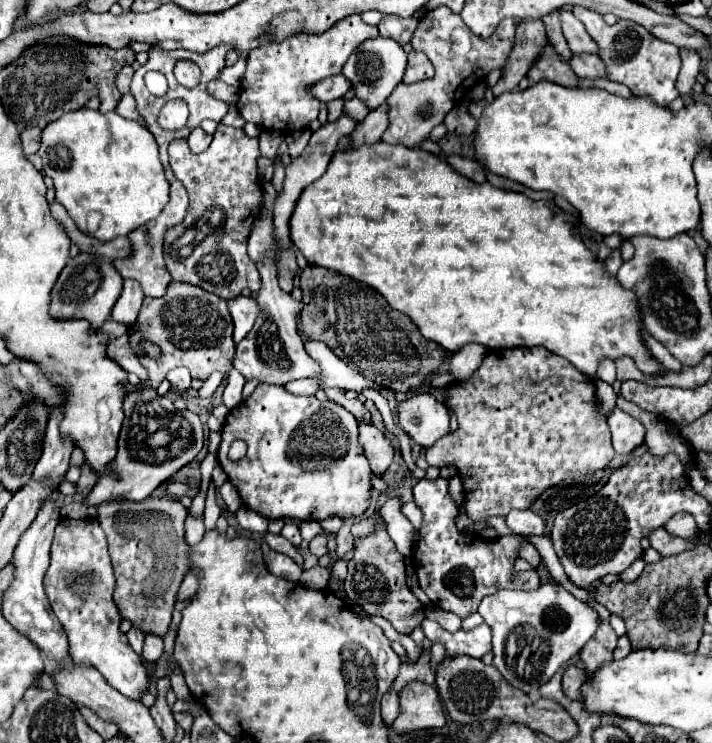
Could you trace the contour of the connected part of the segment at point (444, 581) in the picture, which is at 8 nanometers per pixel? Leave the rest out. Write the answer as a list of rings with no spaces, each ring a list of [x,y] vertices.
[[[420,480],[414,486],[414,502],[424,512],[424,522],[418,530],[418,546],[414,552],[414,568],[420,588],[432,600],[434,606],[450,610],[460,618],[476,612],[480,600],[488,594],[496,594],[502,588],[534,590],[540,586],[538,572],[514,572],[518,548],[526,544],[522,536],[504,536],[494,540],[470,538],[468,532],[458,532],[452,512],[458,512],[448,494],[448,480]]]

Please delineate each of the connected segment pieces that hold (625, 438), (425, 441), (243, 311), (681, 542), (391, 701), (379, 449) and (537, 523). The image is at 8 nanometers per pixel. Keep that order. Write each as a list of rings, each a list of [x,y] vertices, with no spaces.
[[[614,408],[608,416],[608,426],[612,432],[612,446],[618,454],[630,454],[634,448],[644,444],[646,428],[620,408]]]
[[[428,392],[402,400],[396,416],[404,432],[422,448],[432,446],[450,432],[448,408]]]
[[[238,296],[228,300],[228,310],[234,322],[234,342],[238,344],[250,330],[258,314],[258,304],[250,296]]]
[[[656,528],[656,532],[650,532],[648,540],[650,540],[650,546],[654,550],[658,550],[662,556],[674,556],[674,554],[680,554],[684,550],[692,550],[694,548],[692,544],[688,544],[688,540],[670,536],[664,528]]]
[[[392,688],[384,698],[382,698],[382,720],[386,726],[390,726],[398,716],[398,692]]]
[[[360,424],[360,444],[364,446],[364,454],[372,466],[372,474],[382,476],[394,456],[390,438],[386,438],[376,426]]]
[[[512,510],[506,516],[506,524],[516,534],[536,534],[536,536],[546,534],[546,522],[532,510]]]

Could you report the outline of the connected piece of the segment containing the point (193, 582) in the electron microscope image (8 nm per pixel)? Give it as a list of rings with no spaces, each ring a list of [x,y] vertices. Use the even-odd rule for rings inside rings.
[[[186,574],[186,578],[182,580],[182,584],[180,584],[180,590],[178,590],[178,602],[184,602],[184,600],[188,600],[190,596],[194,596],[194,592],[196,592],[196,586],[198,586],[198,578],[194,576],[194,574]]]

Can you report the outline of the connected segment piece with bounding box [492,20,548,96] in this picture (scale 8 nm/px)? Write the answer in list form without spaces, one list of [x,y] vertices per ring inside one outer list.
[[[522,20],[516,26],[514,36],[514,48],[502,66],[502,76],[498,84],[492,88],[494,96],[500,96],[502,92],[512,92],[518,88],[520,80],[526,76],[528,68],[536,60],[538,52],[548,46],[548,38],[544,32],[542,20]]]

